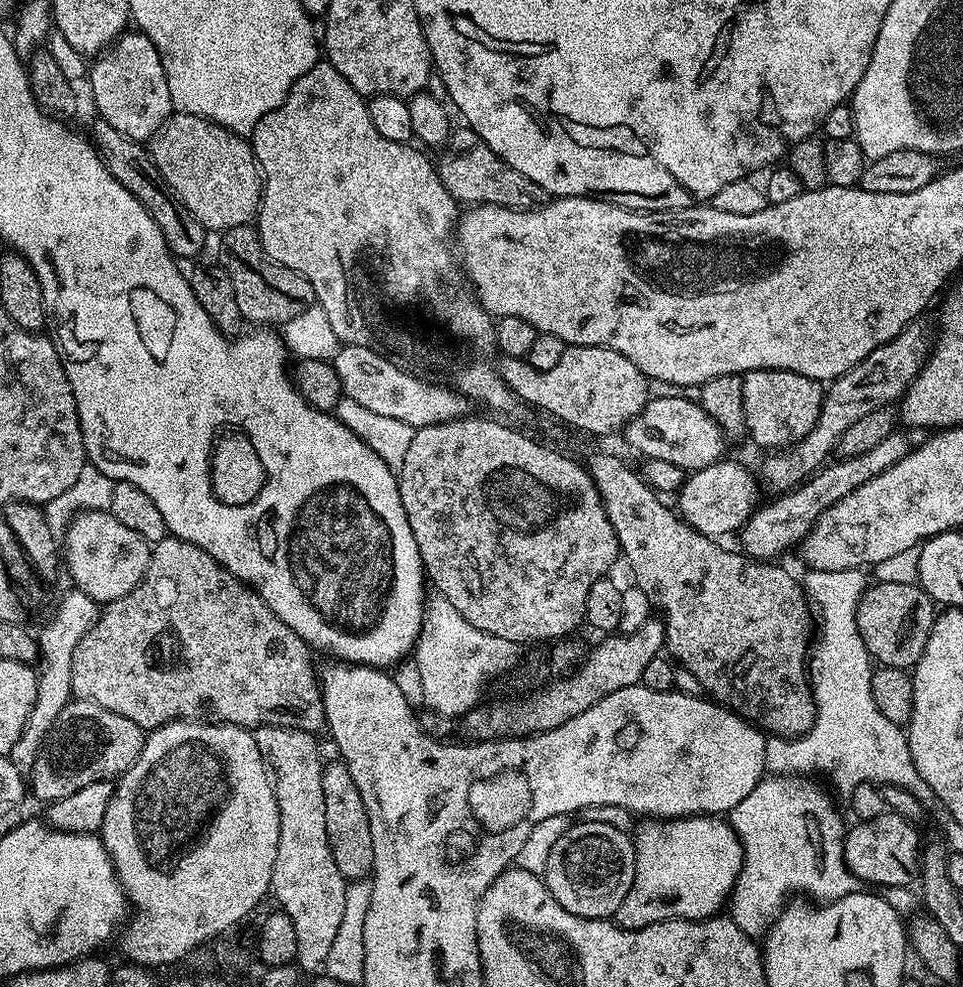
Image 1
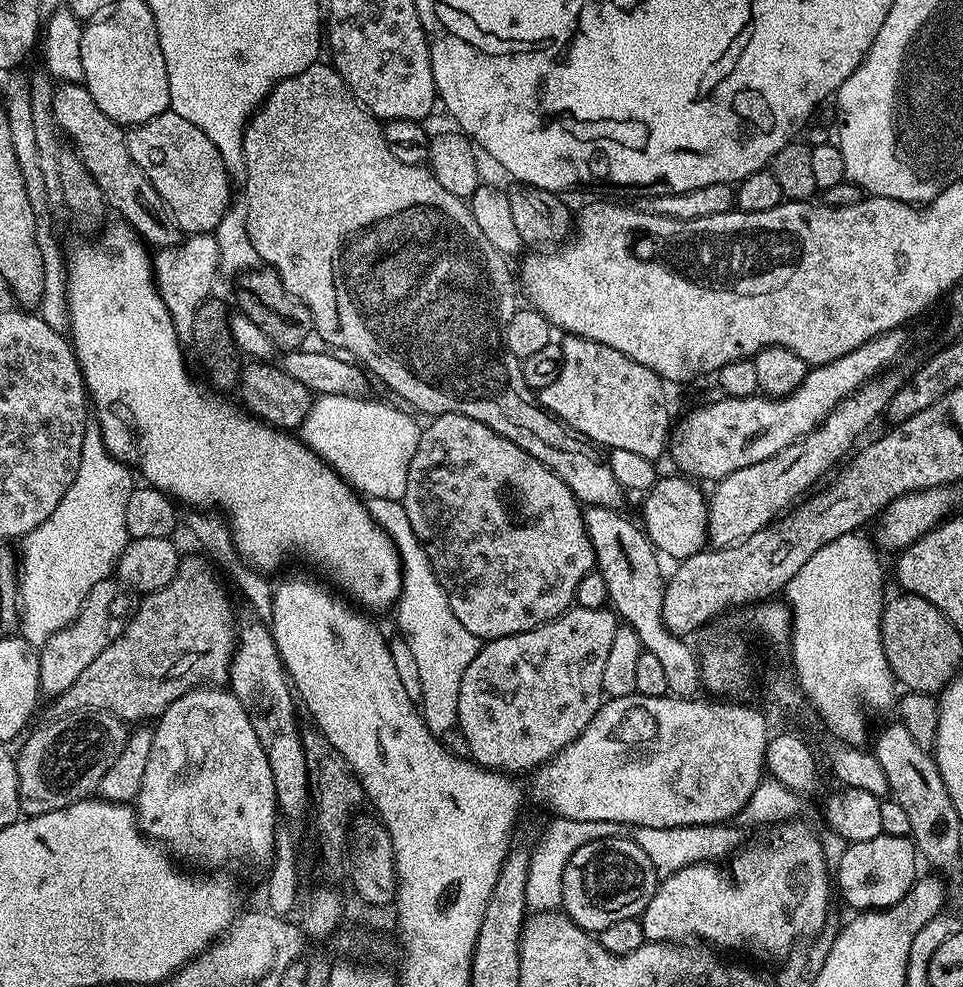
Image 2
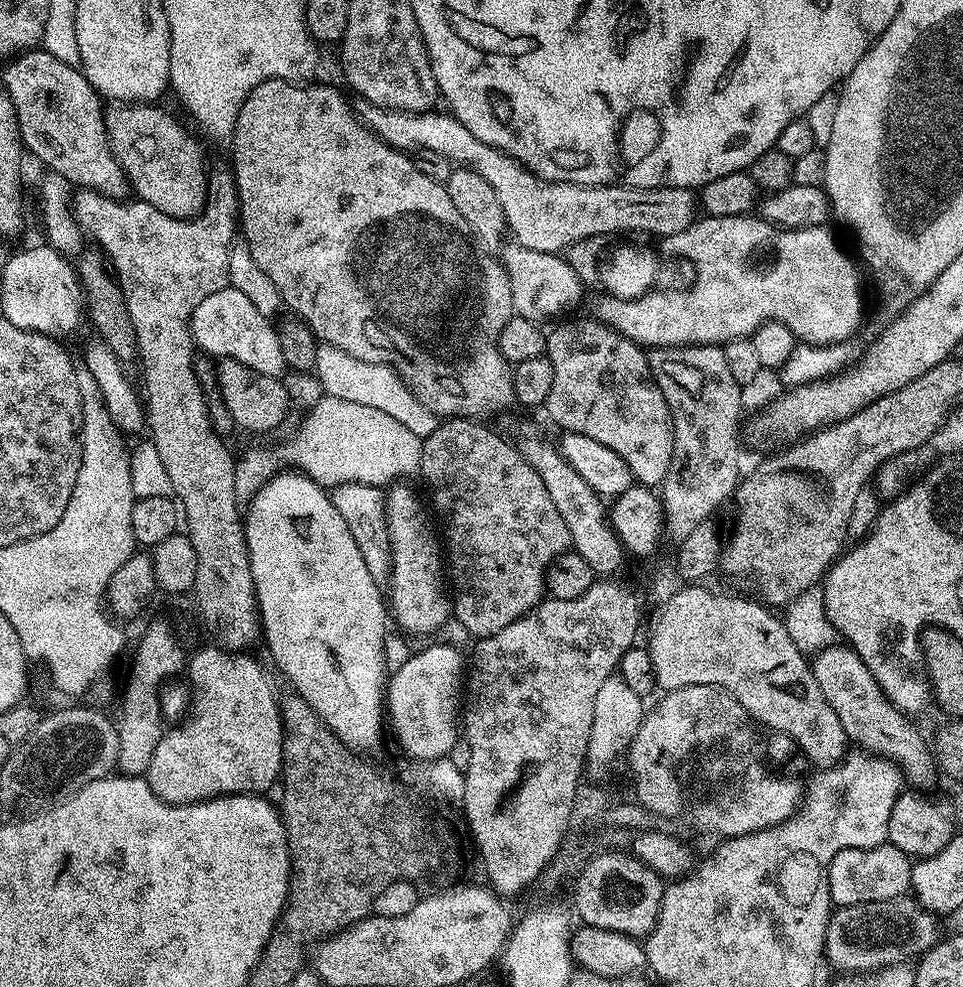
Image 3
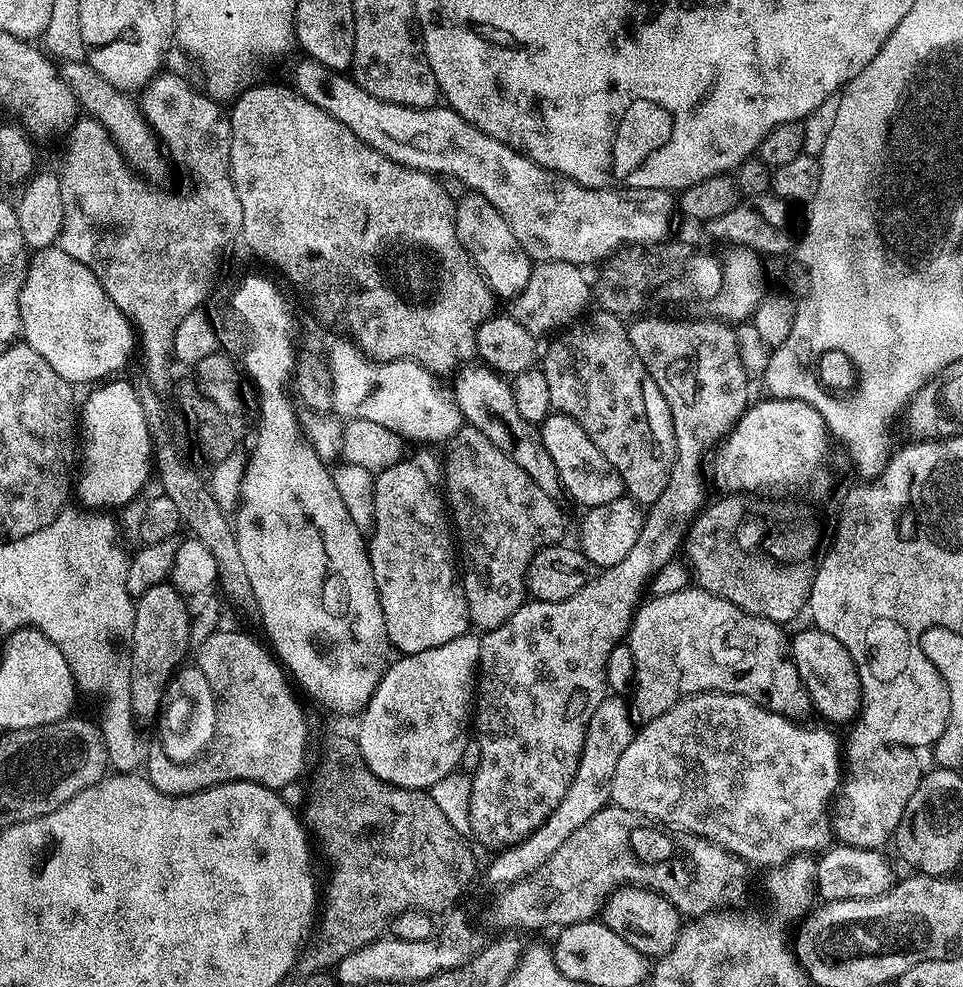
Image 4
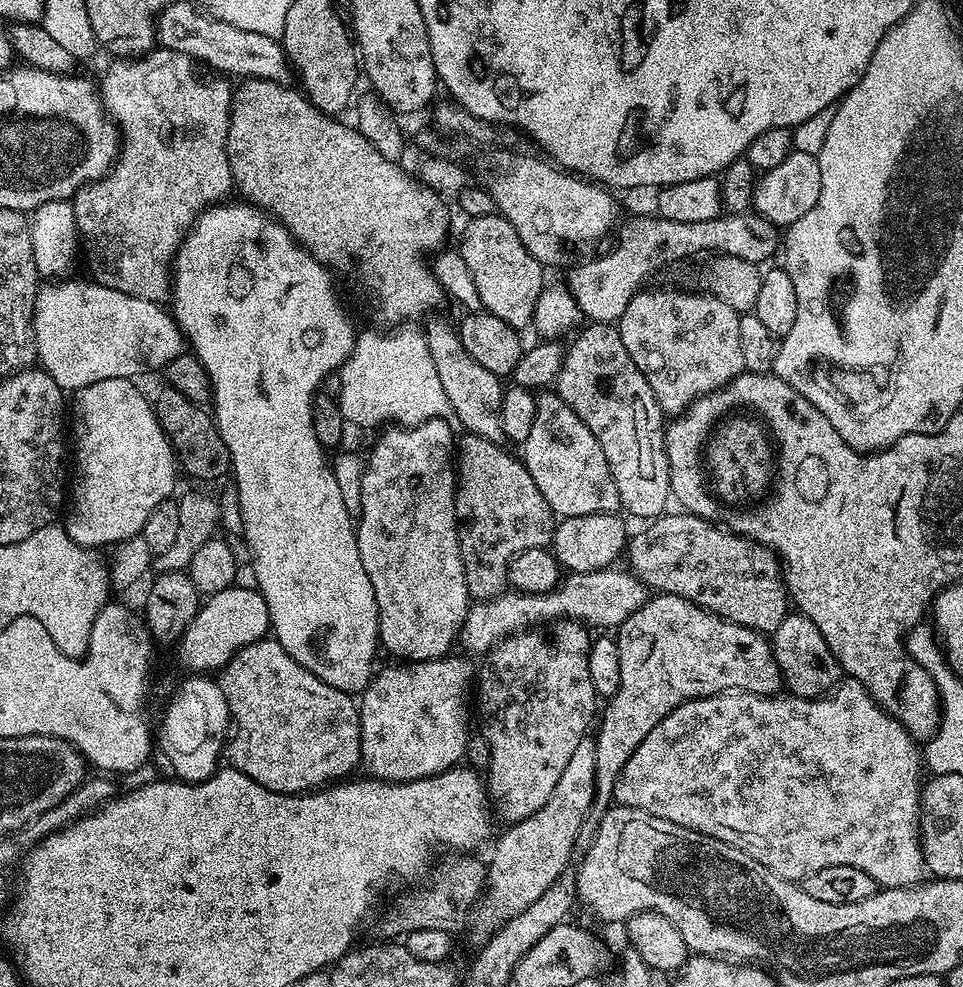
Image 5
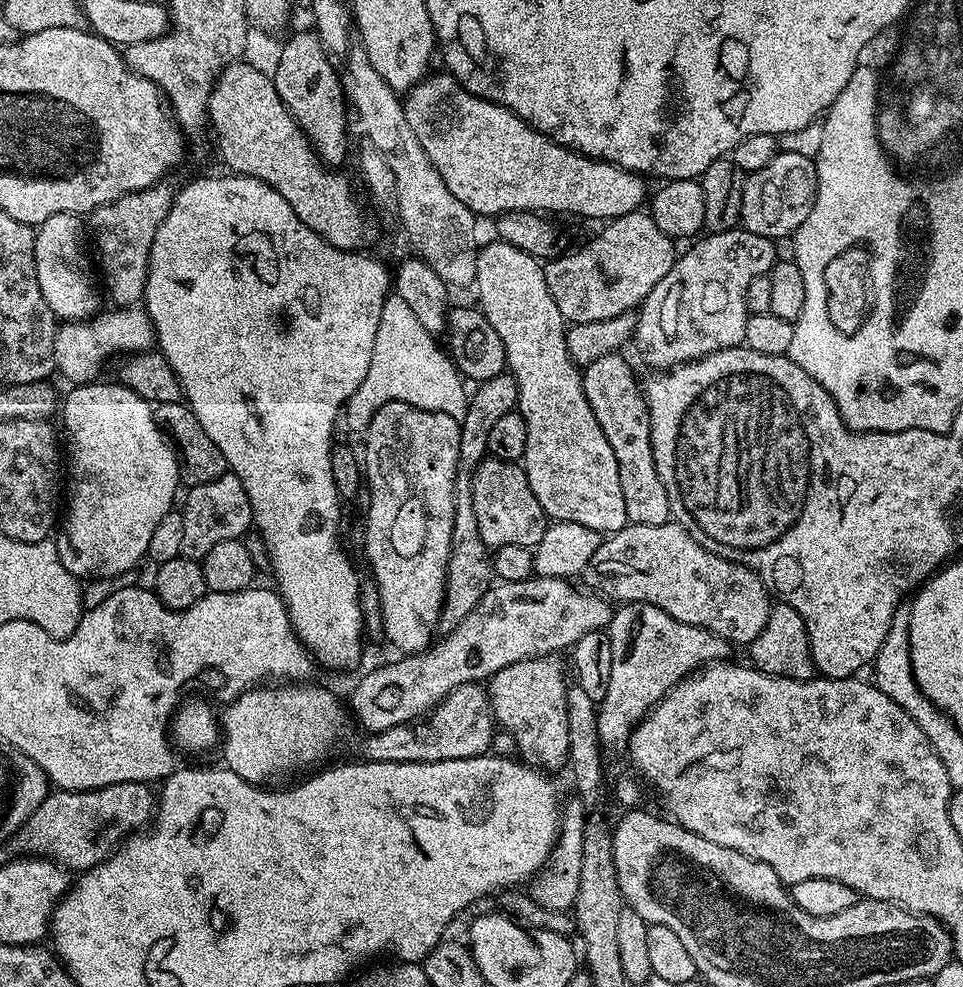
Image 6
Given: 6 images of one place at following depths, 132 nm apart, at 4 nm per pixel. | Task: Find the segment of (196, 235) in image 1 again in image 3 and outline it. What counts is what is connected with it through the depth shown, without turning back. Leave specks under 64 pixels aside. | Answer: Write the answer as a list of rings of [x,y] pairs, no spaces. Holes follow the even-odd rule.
[[[43,50],[19,53],[9,64],[12,65],[4,72],[2,87],[10,94],[10,102],[14,102],[25,149],[31,155],[33,152],[47,171],[62,174],[77,189],[124,200],[130,185],[108,144],[105,105],[79,67],[60,62]]]

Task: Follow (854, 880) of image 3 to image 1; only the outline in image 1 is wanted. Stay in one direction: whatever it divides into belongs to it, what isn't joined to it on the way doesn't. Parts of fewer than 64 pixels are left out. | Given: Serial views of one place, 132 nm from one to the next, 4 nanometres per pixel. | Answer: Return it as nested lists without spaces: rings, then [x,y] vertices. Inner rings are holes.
[[[887,810],[878,818],[870,818],[869,820],[862,820],[853,823],[847,829],[844,837],[844,852],[845,852],[845,866],[853,872],[854,875],[863,881],[865,885],[876,886],[872,884],[881,884],[881,889],[887,890],[892,887],[908,886],[912,883],[911,880],[917,879],[918,873],[922,867],[922,839],[916,833],[917,825],[902,818],[896,812],[889,812]]]

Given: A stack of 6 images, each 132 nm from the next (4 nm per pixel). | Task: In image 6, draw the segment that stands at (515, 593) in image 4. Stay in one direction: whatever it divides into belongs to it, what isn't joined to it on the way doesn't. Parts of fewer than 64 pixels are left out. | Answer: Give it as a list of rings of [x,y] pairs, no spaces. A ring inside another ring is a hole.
[[[494,455],[481,460],[472,479],[472,498],[478,534],[488,550],[502,546],[535,549],[536,544],[542,542],[542,534],[548,529],[550,520],[544,515],[538,498],[534,498],[528,475],[519,463],[500,460]]]

